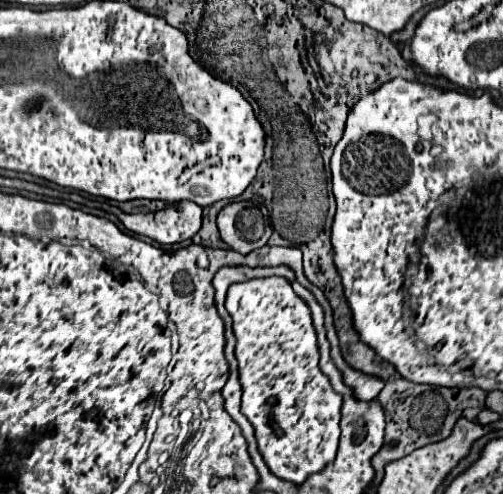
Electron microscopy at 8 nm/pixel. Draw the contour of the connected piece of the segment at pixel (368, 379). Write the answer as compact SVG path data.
M325 322L327 328L327 338L331 344L331 358L333 362L339 366L345 382L349 382L349 386L353 386L353 392L359 400L371 400L377 398L377 394L381 392L383 386L383 378L375 376L375 374L365 374L361 370L353 370L345 358L341 356L341 348L339 348L339 340L337 340L337 330L333 326L333 322Z

